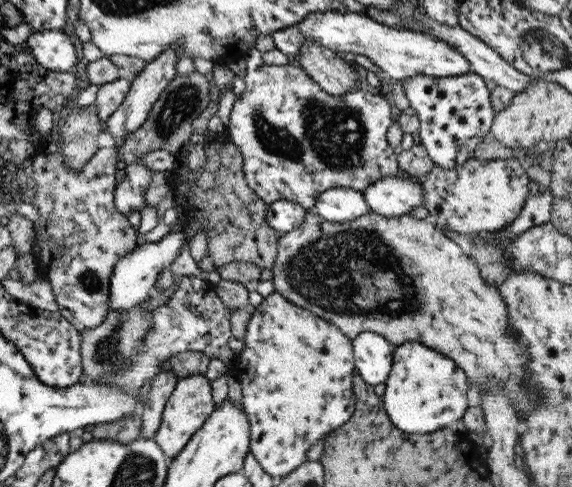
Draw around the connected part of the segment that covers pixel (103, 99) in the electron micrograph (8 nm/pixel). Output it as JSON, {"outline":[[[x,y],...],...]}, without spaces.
{"outline":[[[117,78],[115,81],[98,86],[97,97],[93,104],[96,108],[99,120],[102,125],[102,132],[105,132],[106,119],[123,103],[130,91],[130,81],[125,78]]]}

